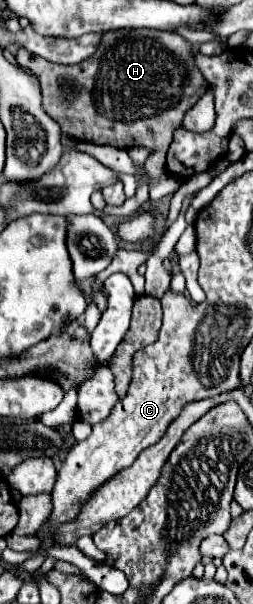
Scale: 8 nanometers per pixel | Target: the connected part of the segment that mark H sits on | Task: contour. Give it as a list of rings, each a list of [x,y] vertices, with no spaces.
[[[119,29],[101,33],[101,43],[97,51],[77,65],[59,65],[49,63],[37,55],[31,55],[25,49],[17,51],[19,65],[31,69],[41,81],[43,109],[45,113],[59,123],[61,131],[71,139],[111,145],[117,149],[147,147],[151,149],[149,159],[145,161],[145,171],[155,185],[157,179],[165,173],[165,155],[167,143],[171,143],[173,131],[181,125],[185,113],[205,95],[207,81],[195,63],[195,47],[177,33],[149,31],[149,29]]]

